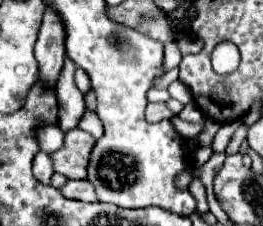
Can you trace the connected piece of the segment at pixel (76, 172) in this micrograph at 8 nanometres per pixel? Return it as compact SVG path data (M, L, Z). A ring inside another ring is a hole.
M74 128L72 132L66 134L64 146L60 148L60 152L52 154L54 170L58 174L64 174L70 180L84 180L88 176L86 168L88 168L88 160L94 144L96 140L88 132Z

